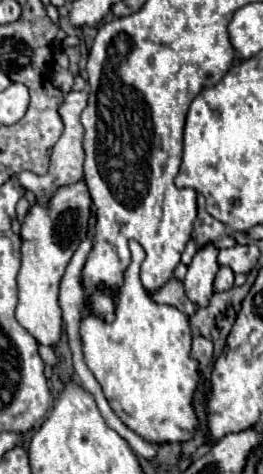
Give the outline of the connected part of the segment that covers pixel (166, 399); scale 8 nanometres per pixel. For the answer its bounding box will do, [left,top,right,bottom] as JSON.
[80,240,200,444]

